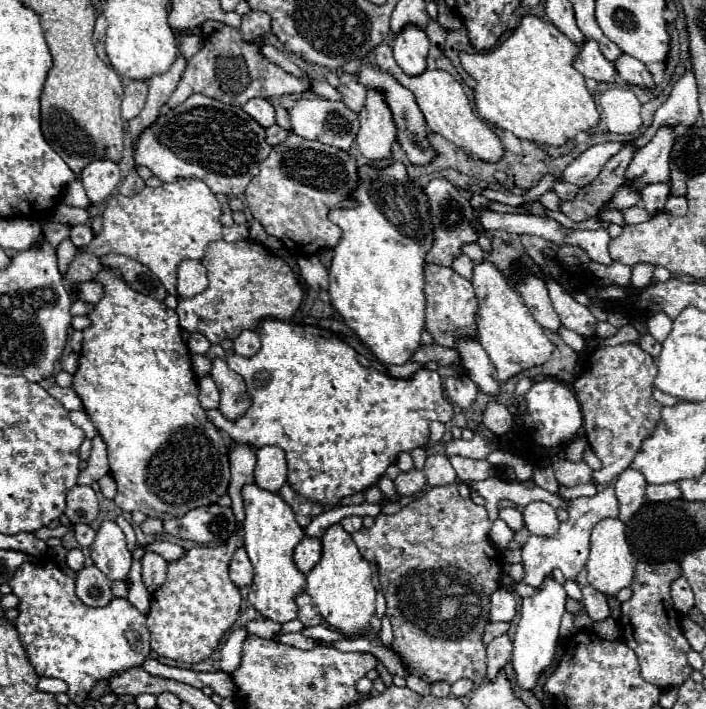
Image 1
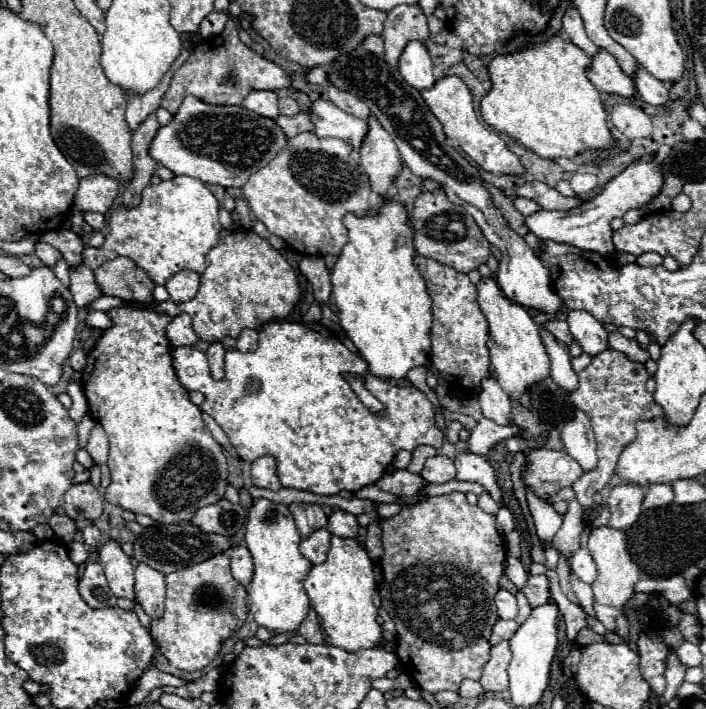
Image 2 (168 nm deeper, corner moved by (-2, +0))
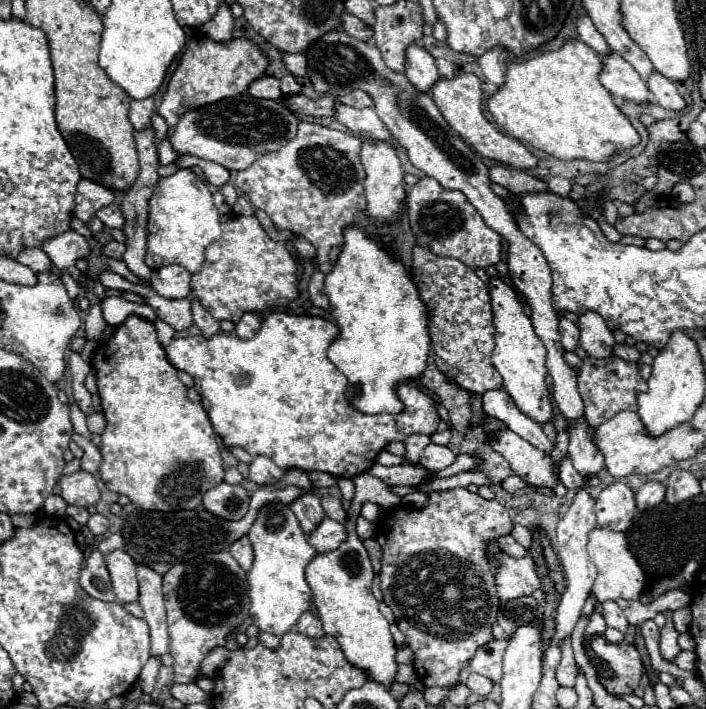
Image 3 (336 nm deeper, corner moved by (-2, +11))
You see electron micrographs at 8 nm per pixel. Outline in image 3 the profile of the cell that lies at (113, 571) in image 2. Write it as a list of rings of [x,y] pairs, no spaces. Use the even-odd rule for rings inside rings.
[[[115,550],[107,558],[107,568],[111,574],[113,592],[117,596],[117,604],[125,606],[129,602],[137,602],[139,598],[139,584],[137,584],[137,570],[135,562],[125,550]]]

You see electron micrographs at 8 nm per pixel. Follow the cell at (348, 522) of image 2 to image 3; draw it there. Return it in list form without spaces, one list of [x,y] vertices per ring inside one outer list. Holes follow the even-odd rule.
[[[325,494],[325,496],[321,496],[321,506],[323,506],[323,510],[325,510],[325,514],[329,518],[333,518],[333,520],[337,520],[341,524],[345,522],[345,510],[343,510],[339,498],[333,498],[333,496]]]

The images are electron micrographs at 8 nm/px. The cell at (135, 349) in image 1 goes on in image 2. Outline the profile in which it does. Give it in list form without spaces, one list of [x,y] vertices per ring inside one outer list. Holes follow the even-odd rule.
[[[125,303],[121,307],[115,307],[115,309],[107,311],[107,315],[113,321],[113,325],[109,329],[103,329],[101,331],[101,337],[97,339],[95,347],[87,353],[87,367],[81,373],[81,387],[83,387],[85,397],[89,401],[91,417],[97,423],[101,423],[101,427],[105,429],[105,433],[109,437],[109,445],[111,445],[109,461],[107,461],[107,467],[111,471],[111,485],[107,487],[105,497],[113,505],[119,505],[119,507],[123,507],[127,511],[133,511],[133,513],[149,515],[151,519],[155,519],[159,523],[181,523],[181,521],[189,521],[195,515],[197,509],[201,509],[205,505],[211,505],[211,503],[217,503],[225,495],[225,487],[227,487],[227,459],[223,455],[223,447],[213,439],[211,431],[203,423],[201,409],[195,403],[191,403],[189,391],[179,383],[179,379],[175,375],[171,343],[167,339],[167,325],[173,321],[173,317],[169,317],[167,313],[155,311],[155,303]]]

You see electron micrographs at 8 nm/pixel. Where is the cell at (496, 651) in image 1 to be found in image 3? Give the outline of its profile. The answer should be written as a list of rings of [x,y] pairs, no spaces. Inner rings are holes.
[[[491,640],[489,644],[481,646],[475,654],[475,658],[467,664],[467,668],[463,672],[477,672],[477,674],[483,674],[483,676],[489,676],[493,682],[501,680],[501,658],[503,658],[503,652],[507,648],[507,642],[505,640]]]

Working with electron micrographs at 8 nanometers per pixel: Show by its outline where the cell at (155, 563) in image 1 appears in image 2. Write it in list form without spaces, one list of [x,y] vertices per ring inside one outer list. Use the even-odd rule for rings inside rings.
[[[139,563],[135,569],[135,597],[151,619],[161,617],[165,601],[165,575],[145,563]]]

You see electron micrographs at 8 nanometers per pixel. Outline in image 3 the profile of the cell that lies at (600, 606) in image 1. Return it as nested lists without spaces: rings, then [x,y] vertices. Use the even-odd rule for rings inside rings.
[[[613,600],[603,602],[603,618],[605,618],[605,622],[607,622],[609,628],[617,628],[617,630],[621,630],[621,632],[625,632],[627,626],[629,626],[623,610],[621,610]]]

